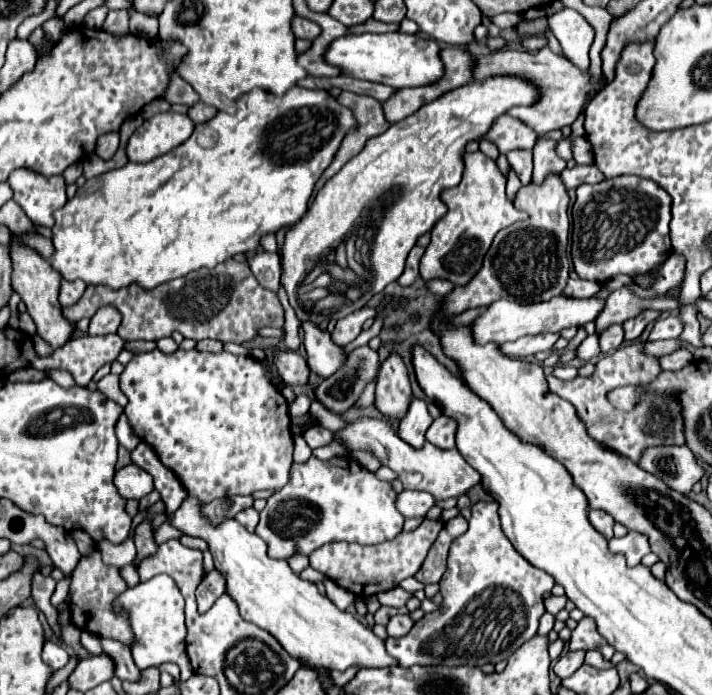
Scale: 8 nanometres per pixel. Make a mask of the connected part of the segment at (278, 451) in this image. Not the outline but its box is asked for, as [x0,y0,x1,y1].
[120,348,292,504]

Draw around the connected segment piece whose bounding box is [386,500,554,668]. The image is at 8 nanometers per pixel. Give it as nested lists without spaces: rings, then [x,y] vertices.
[[[476,502],[472,506],[470,528],[458,536],[448,552],[448,566],[440,580],[440,594],[444,602],[438,610],[424,614],[414,628],[400,638],[386,638],[386,650],[390,656],[398,660],[402,668],[418,666],[484,666],[498,664],[506,660],[514,650],[518,650],[524,642],[534,638],[538,630],[538,620],[546,612],[544,610],[544,592],[550,592],[554,586],[554,578],[548,572],[534,568],[522,554],[516,552],[512,542],[504,536],[498,516],[498,502]]]

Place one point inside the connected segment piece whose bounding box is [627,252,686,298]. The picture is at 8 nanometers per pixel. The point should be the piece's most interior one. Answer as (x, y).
(672, 271)

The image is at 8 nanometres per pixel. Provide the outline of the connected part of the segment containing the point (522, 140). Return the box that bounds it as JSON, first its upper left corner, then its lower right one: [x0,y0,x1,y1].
[482,116,536,154]

